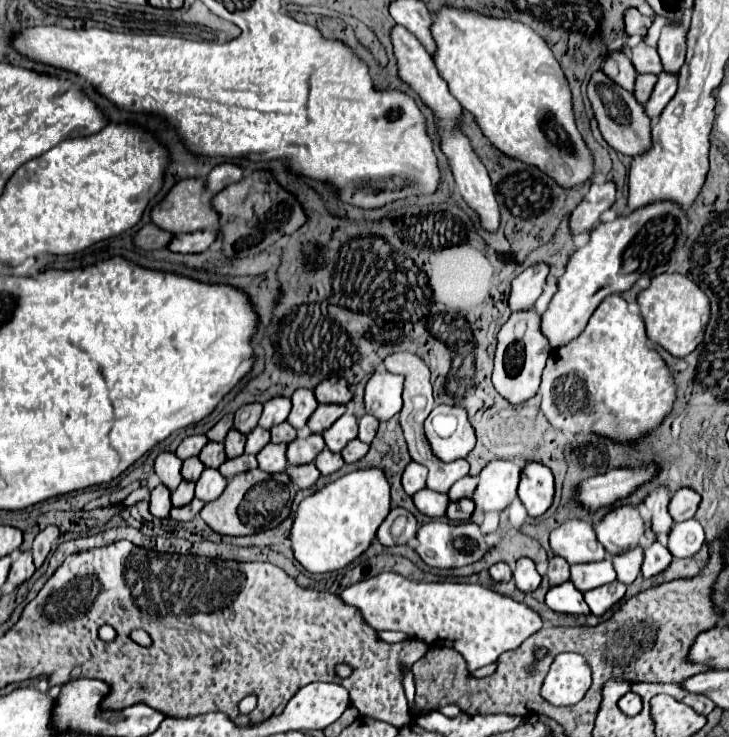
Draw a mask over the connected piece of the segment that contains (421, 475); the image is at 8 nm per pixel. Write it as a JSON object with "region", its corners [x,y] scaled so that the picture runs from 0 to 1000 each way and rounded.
{"region":[[[561,627],[553,638],[553,646],[550,646],[550,657],[553,657],[553,665],[567,673],[572,665],[583,662],[583,632],[572,630],[572,627]]]}

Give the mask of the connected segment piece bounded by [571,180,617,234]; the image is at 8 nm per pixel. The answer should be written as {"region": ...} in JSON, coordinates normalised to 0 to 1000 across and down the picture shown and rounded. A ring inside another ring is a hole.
{"region":[[[830,244],[824,250],[811,250],[802,269],[783,290],[786,318],[808,315],[816,307],[816,299],[822,299],[822,293],[827,290],[827,285],[835,285],[841,280],[844,261],[846,261],[846,252],[841,244]]]}

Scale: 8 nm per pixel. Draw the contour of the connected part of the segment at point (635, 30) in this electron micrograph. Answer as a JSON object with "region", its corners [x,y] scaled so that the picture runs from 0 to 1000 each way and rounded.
{"region":[[[863,11],[857,16],[857,35],[860,35],[860,46],[863,49],[879,49],[879,52],[885,52],[888,41],[893,38],[893,33],[896,33],[896,22],[882,22],[871,11]]]}

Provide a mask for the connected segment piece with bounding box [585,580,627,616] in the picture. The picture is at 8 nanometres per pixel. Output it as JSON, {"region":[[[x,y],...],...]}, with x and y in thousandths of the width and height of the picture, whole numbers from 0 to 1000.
{"region":[[[844,787],[844,790],[838,790],[838,792],[830,792],[830,795],[824,795],[824,798],[816,798],[816,801],[802,803],[802,817],[808,820],[808,825],[811,825],[811,830],[813,830],[816,836],[824,836],[824,833],[830,833],[835,825],[841,825],[849,814],[855,814],[857,801],[860,801],[860,795]]]}

